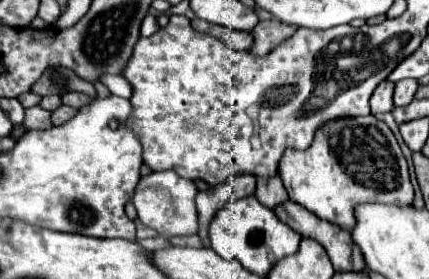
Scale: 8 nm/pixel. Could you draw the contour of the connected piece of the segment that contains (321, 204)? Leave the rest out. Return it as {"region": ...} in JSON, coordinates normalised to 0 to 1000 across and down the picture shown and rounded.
{"region":[[[869,409],[748,444],[720,530],[669,530],[660,545],[650,573],[650,631],[683,724],[804,824],[828,810],[823,760],[841,724],[907,724],[925,738],[963,731],[949,573],[935,552],[916,473]]]}

